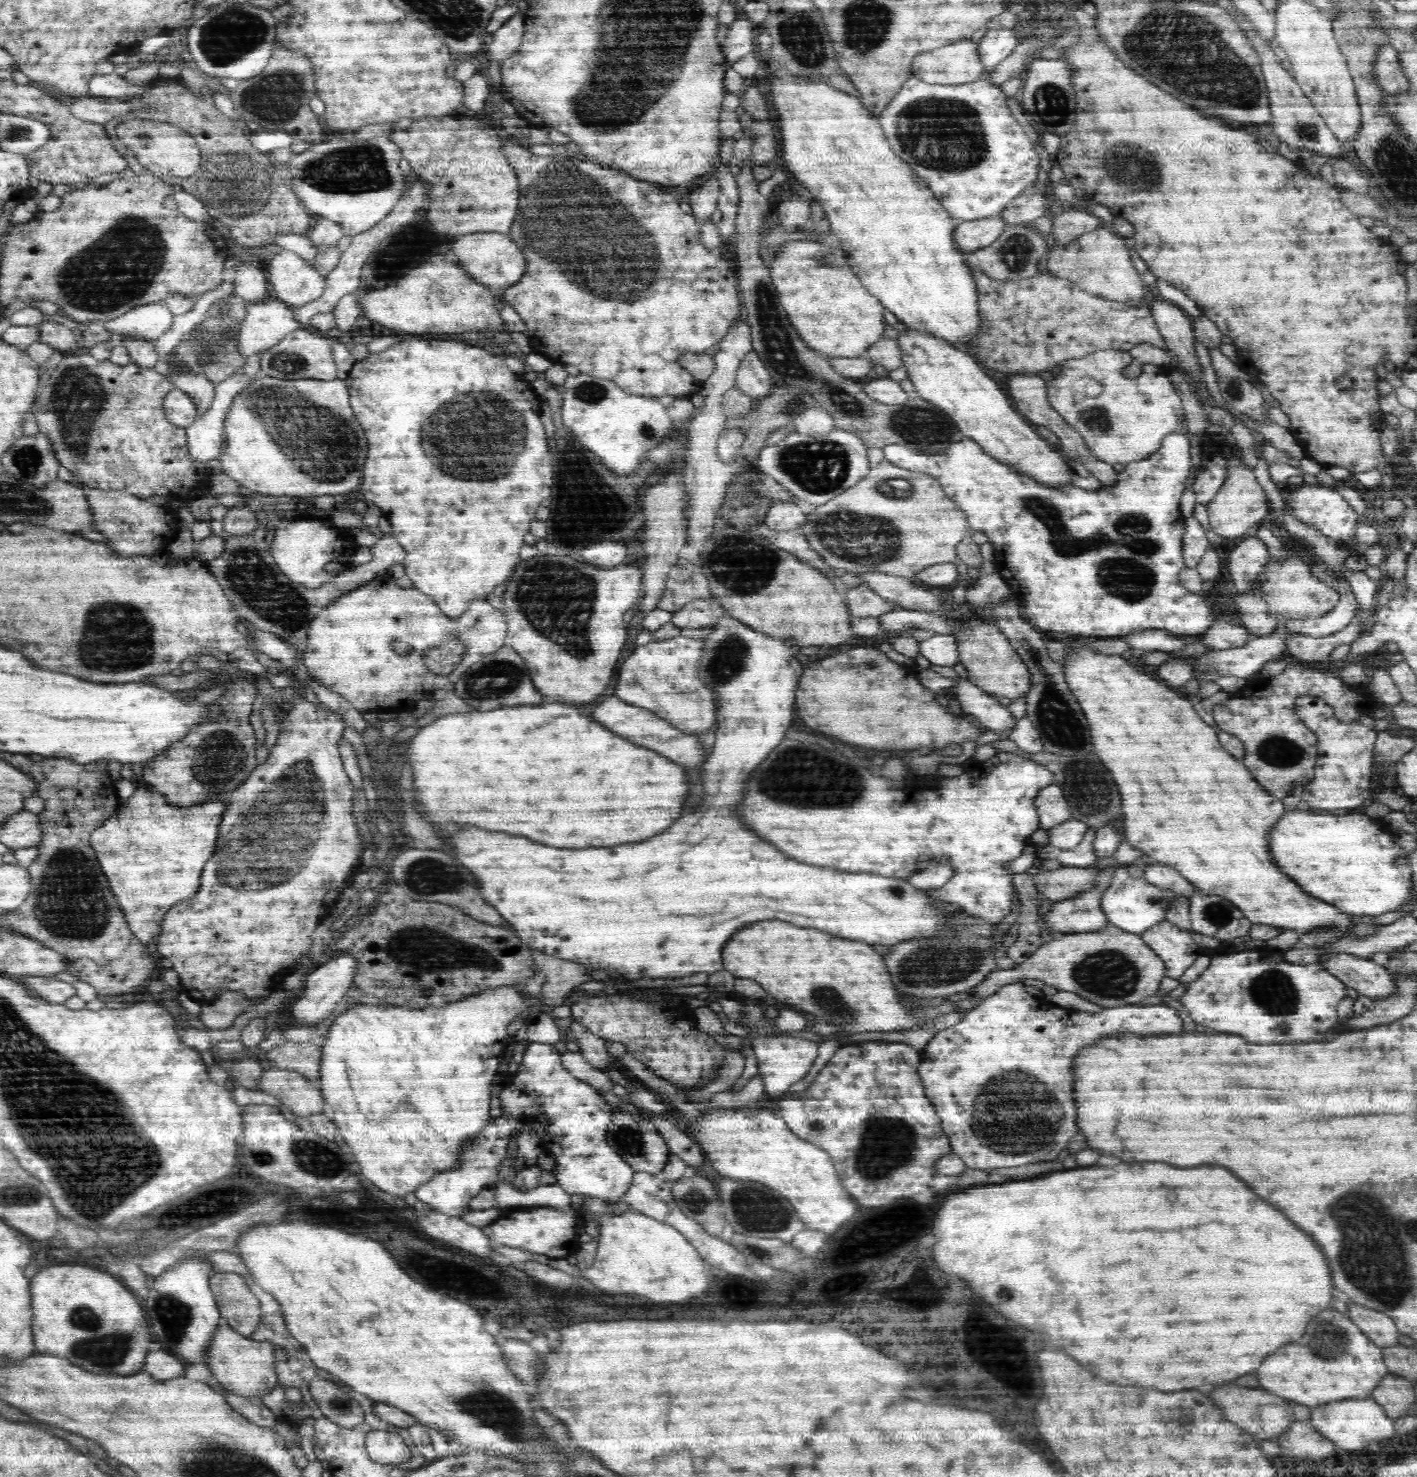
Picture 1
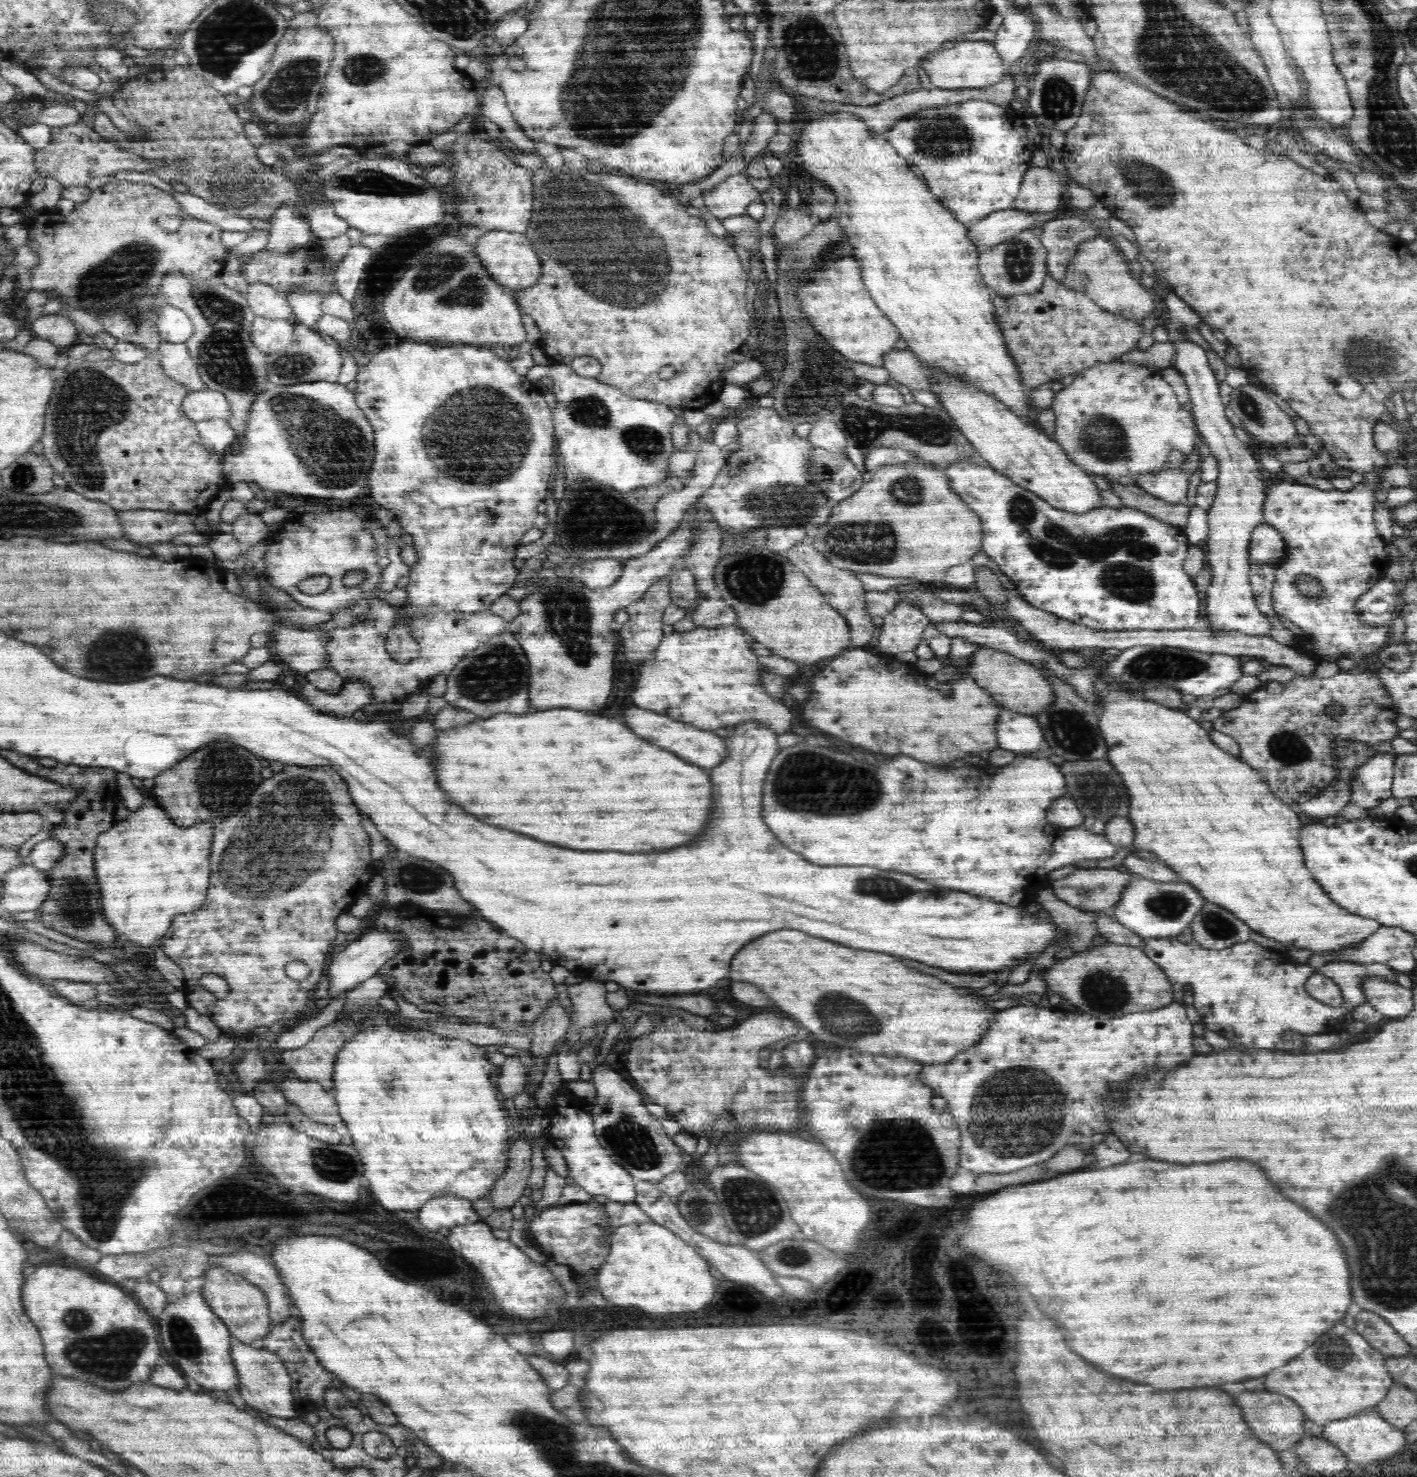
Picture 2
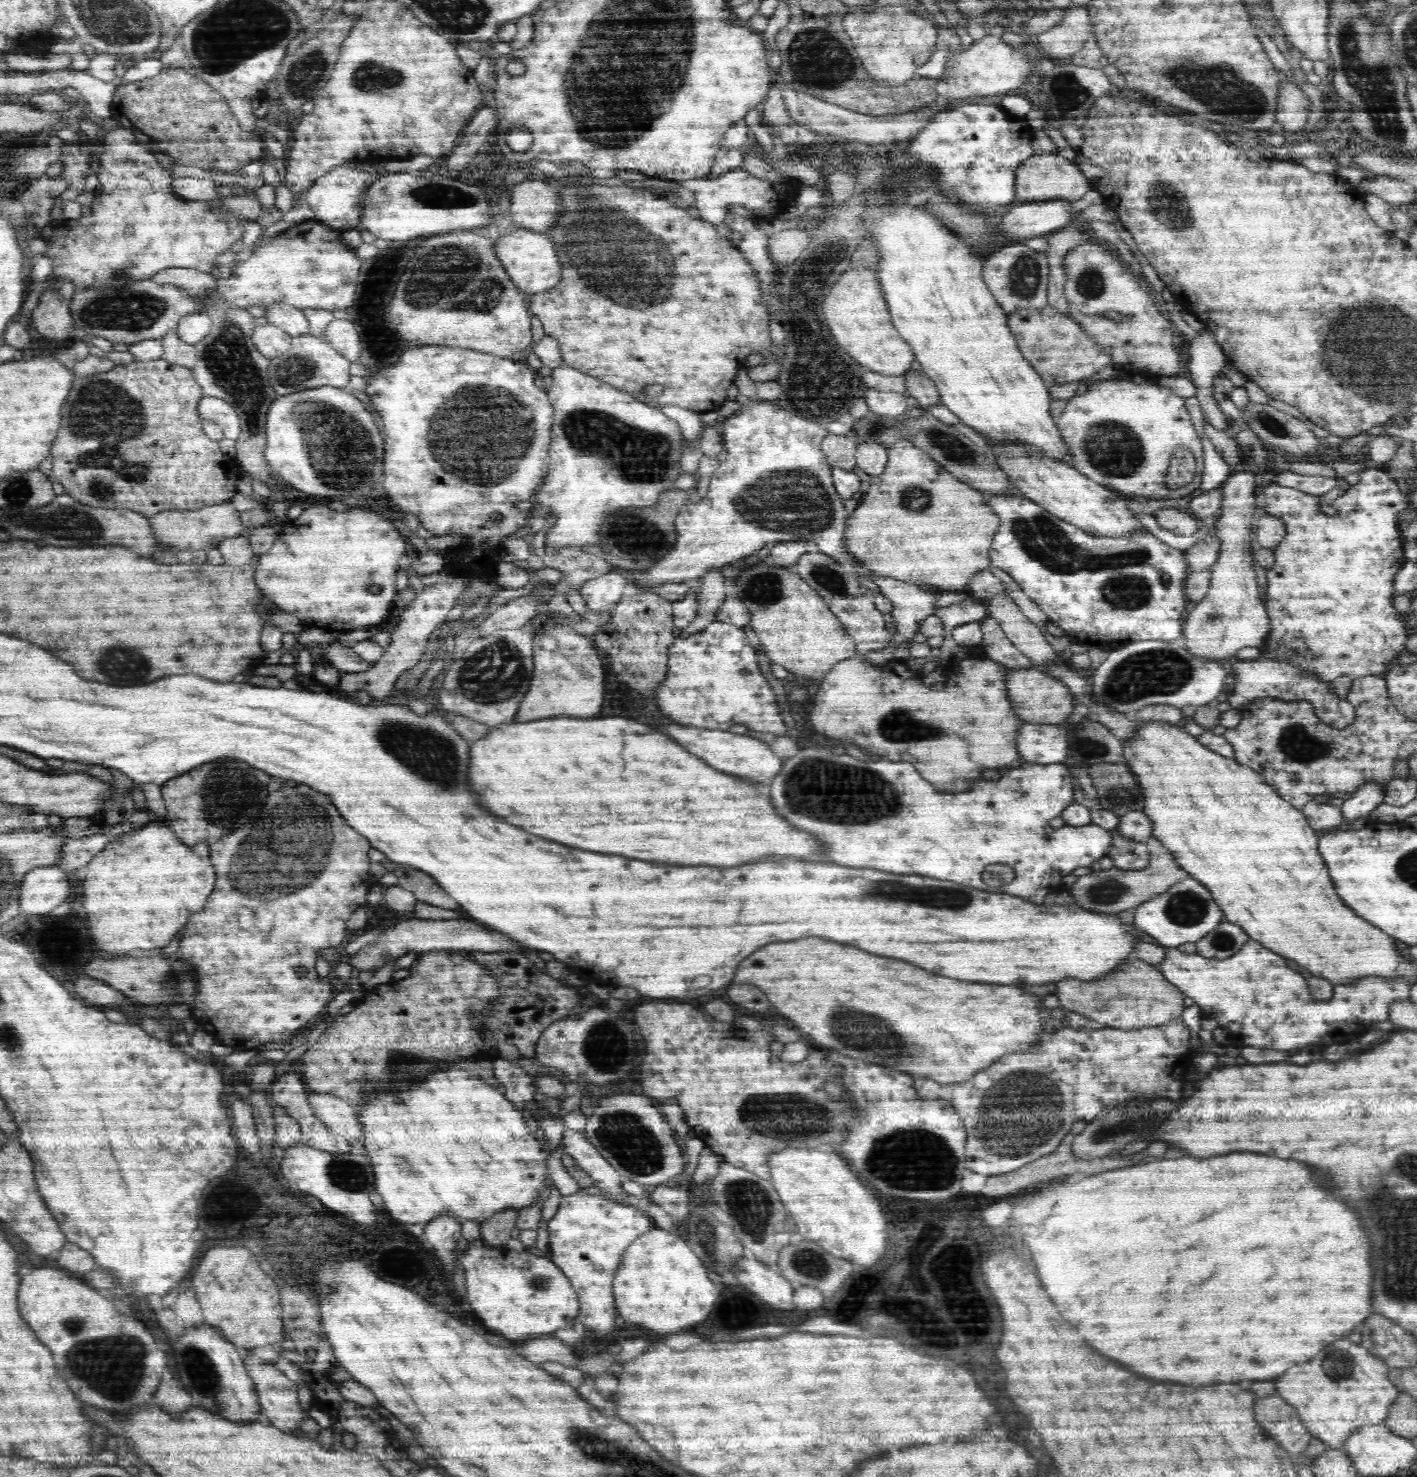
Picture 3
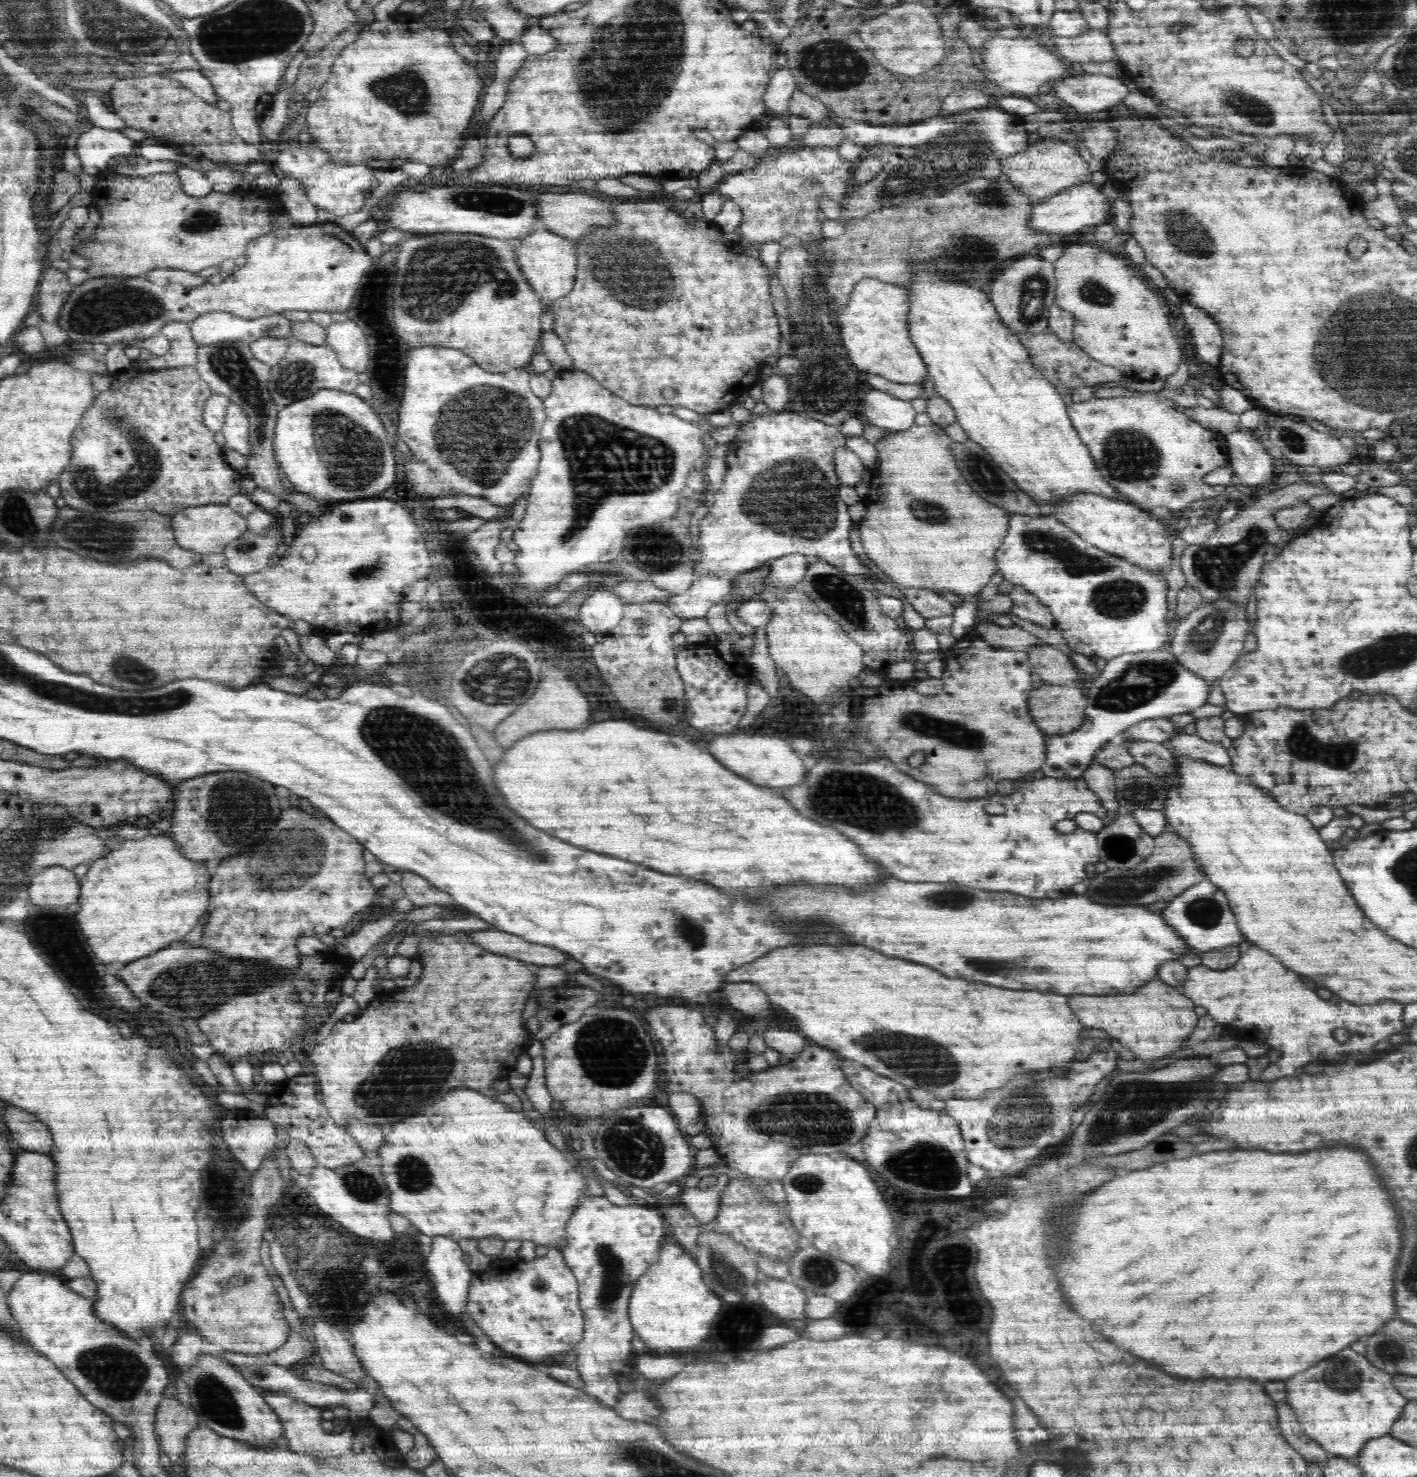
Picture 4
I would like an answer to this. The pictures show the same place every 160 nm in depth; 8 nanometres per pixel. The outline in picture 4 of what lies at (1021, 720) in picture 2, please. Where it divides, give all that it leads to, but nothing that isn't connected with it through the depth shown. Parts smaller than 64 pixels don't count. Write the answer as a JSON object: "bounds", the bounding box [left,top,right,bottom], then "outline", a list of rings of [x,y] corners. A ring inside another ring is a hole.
{"bounds":[1042,650,1212,778],"outline":[[[1148,650],[1136,654],[1120,654],[1112,658],[1097,675],[1091,678],[1094,686],[1083,684],[1086,708],[1082,726],[1070,734],[1046,735],[1046,762],[1042,774],[1050,778],[1083,778],[1094,762],[1098,750],[1108,742],[1117,741],[1132,724],[1152,718],[1166,718],[1174,714],[1190,713],[1198,706],[1204,706],[1212,690],[1211,683],[1201,675],[1184,667],[1170,650]]]}

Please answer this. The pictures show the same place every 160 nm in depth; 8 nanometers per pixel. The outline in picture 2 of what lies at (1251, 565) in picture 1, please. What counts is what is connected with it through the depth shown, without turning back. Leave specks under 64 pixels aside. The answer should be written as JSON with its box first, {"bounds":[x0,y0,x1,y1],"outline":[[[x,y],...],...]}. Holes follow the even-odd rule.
{"bounds":[1248,522,1286,564],"outline":[[[1264,522],[1252,531],[1248,557],[1252,564],[1273,564],[1286,554],[1286,545],[1280,533]]]}

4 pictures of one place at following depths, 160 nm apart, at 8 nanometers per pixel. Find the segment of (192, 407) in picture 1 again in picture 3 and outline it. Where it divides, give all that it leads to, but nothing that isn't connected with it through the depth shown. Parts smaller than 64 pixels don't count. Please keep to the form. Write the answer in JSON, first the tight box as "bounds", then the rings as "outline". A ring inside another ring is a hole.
{"bounds":[198,396,241,441],"outline":[[[204,396],[198,402],[198,413],[202,420],[208,419],[216,422],[223,429],[224,437],[236,441],[241,434],[241,423],[236,409],[232,404],[214,396]]]}

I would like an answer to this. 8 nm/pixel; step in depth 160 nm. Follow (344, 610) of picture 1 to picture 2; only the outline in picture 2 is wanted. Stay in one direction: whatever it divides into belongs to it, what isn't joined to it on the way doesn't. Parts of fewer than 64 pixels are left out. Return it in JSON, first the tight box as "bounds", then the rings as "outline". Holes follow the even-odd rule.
{"bounds":[328,600,510,703],"outline":[[[382,600],[378,608],[370,608],[368,620],[364,620],[358,626],[352,628],[340,628],[334,632],[328,632],[330,638],[328,646],[328,658],[330,668],[338,673],[338,676],[346,680],[356,680],[358,684],[368,686],[372,703],[382,701],[401,702],[410,697],[416,690],[424,689],[430,678],[437,674],[446,674],[456,667],[468,654],[479,646],[486,644],[492,637],[509,630],[510,623],[501,616],[492,614],[489,610],[465,613],[448,610],[426,610],[432,614],[408,620],[412,626],[412,636],[419,644],[420,654],[407,664],[396,662],[387,654],[384,648],[386,634],[396,622],[396,606],[386,604]]]}

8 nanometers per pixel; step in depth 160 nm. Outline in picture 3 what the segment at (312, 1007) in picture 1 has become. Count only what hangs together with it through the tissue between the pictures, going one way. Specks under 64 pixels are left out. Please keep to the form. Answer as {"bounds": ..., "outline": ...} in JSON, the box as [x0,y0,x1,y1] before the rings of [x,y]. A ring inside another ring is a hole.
{"bounds":[318,919,522,971],"outline":[[[408,919],[401,921],[394,926],[390,926],[387,931],[378,937],[374,943],[365,946],[362,950],[352,955],[349,959],[341,959],[340,953],[336,947],[321,948],[318,950],[318,956],[321,956],[328,963],[346,963],[353,964],[360,971],[378,970],[392,958],[400,958],[404,954],[415,950],[418,954],[423,952],[437,950],[482,950],[482,951],[500,951],[500,950],[516,950],[522,953],[521,946],[518,941],[508,937],[501,932],[479,924],[474,920],[467,919],[449,919],[449,920],[432,920],[432,919]]]}

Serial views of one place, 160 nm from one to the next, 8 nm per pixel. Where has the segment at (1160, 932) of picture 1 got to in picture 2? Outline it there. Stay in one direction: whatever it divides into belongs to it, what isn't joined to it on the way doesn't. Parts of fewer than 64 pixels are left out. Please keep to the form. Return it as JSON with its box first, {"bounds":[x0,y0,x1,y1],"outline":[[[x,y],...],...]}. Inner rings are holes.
{"bounds":[1142,937,1395,1050],"outline":[[[1177,937],[1174,938],[1142,938],[1145,953],[1158,963],[1161,969],[1167,974],[1168,980],[1173,984],[1173,990],[1183,991],[1186,984],[1190,986],[1193,996],[1193,1006],[1198,1010],[1201,1016],[1201,1022],[1208,1026],[1208,1030],[1220,1032],[1220,1036],[1244,1044],[1244,1046],[1252,1046],[1258,1050],[1296,1050],[1300,1046],[1304,1046],[1302,1036],[1312,1036],[1312,1034],[1328,1034],[1328,1030],[1332,1030],[1334,1022],[1338,1021],[1340,1016],[1351,1015],[1360,1004],[1366,1004],[1366,995],[1364,995],[1364,987],[1362,987],[1362,978],[1366,976],[1377,976],[1385,978],[1388,982],[1395,982],[1394,970],[1386,964],[1370,963],[1358,964],[1352,961],[1336,961],[1326,964],[1323,973],[1331,978],[1342,991],[1343,1001],[1339,1005],[1328,1005],[1312,998],[1305,989],[1305,982],[1311,974],[1318,973],[1318,970],[1309,964],[1290,962],[1280,962],[1276,960],[1276,954],[1264,950],[1262,946],[1258,946],[1256,942],[1238,943],[1224,950],[1214,950],[1192,942],[1180,942]],[[1286,1030],[1298,1032],[1300,1038],[1296,1040],[1284,1040],[1282,1034]]]}

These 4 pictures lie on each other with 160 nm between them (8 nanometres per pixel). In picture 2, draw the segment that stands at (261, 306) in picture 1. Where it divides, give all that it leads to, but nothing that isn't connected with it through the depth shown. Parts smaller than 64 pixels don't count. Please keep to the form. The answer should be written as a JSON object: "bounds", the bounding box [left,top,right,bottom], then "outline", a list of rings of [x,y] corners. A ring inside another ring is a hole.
{"bounds":[251,316,295,354],"outline":[[[255,316],[251,341],[262,353],[273,354],[286,349],[294,340],[295,324],[284,319],[266,319]]]}

